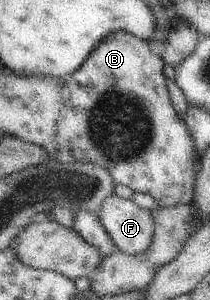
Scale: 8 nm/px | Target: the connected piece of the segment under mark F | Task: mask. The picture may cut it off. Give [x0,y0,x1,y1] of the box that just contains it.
[97,193,154,255]

